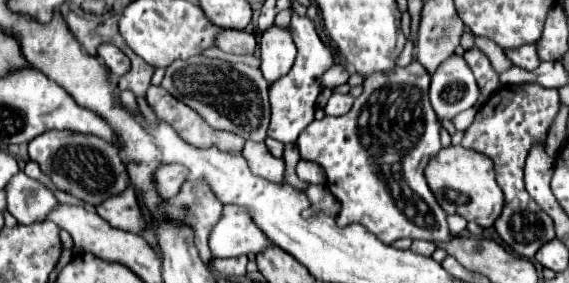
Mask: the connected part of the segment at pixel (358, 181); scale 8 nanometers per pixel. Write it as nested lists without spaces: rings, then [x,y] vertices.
[[[415,58],[405,68],[395,66],[391,74],[369,74],[363,82],[363,94],[355,98],[355,104],[347,114],[313,120],[297,140],[301,158],[317,162],[325,170],[327,188],[341,204],[341,212],[335,222],[341,226],[363,224],[363,228],[377,236],[383,244],[391,244],[399,238],[419,238],[431,242],[451,238],[447,214],[435,202],[423,176],[429,158],[441,150],[441,124],[429,104],[429,78],[427,70],[423,70]]]

